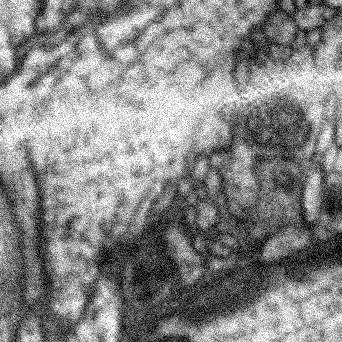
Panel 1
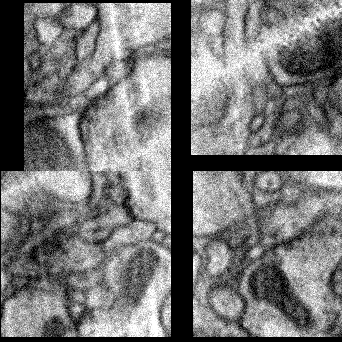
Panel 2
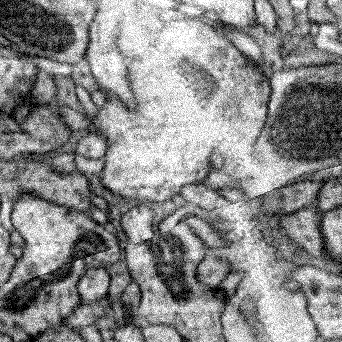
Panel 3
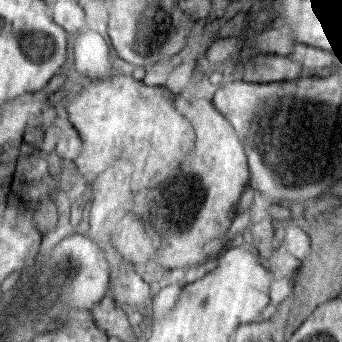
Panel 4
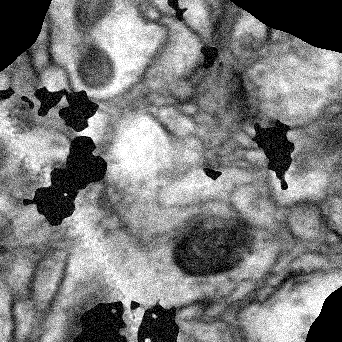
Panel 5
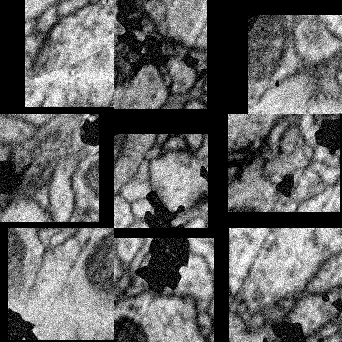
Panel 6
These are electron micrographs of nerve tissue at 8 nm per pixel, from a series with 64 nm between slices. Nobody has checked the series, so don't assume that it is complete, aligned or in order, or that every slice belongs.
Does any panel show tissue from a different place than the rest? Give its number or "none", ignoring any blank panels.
1

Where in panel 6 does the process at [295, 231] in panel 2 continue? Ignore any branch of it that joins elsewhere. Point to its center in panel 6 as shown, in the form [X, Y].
[187, 276]

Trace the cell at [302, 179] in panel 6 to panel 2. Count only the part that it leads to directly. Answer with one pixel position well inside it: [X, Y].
[212, 21]

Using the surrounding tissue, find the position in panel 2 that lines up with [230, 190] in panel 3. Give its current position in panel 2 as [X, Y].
[108, 226]

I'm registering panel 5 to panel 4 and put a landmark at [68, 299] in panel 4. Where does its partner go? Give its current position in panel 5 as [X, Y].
[332, 169]

